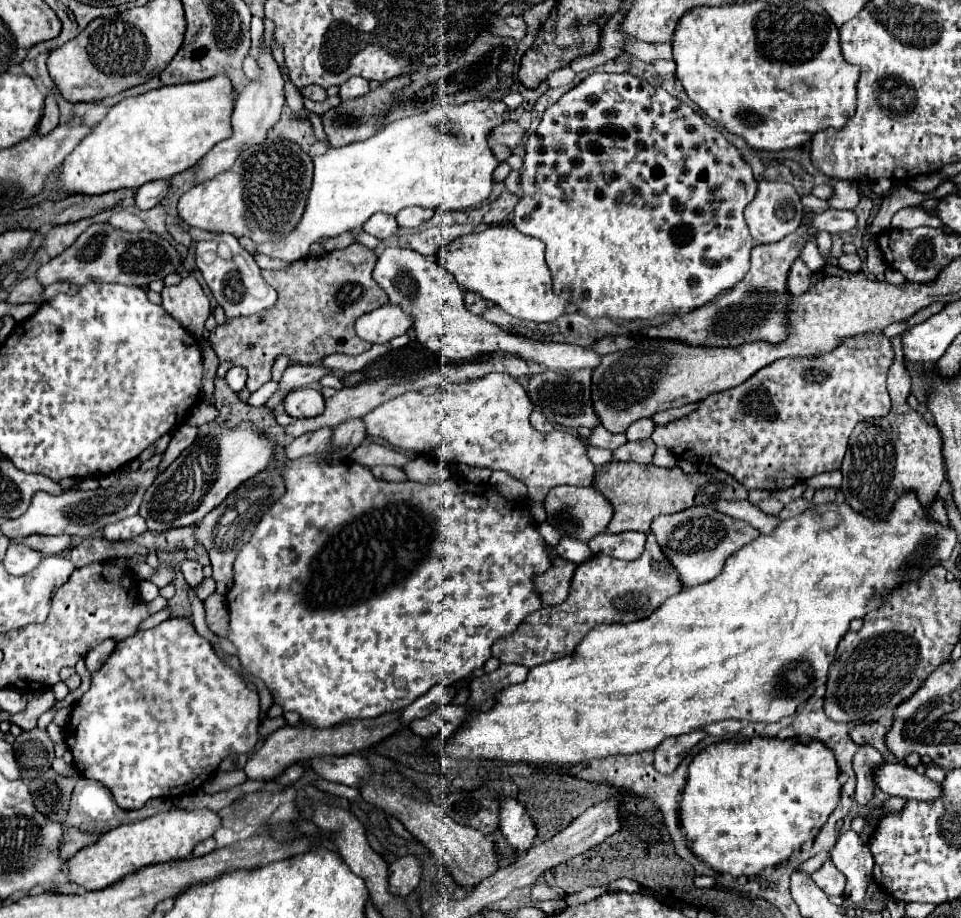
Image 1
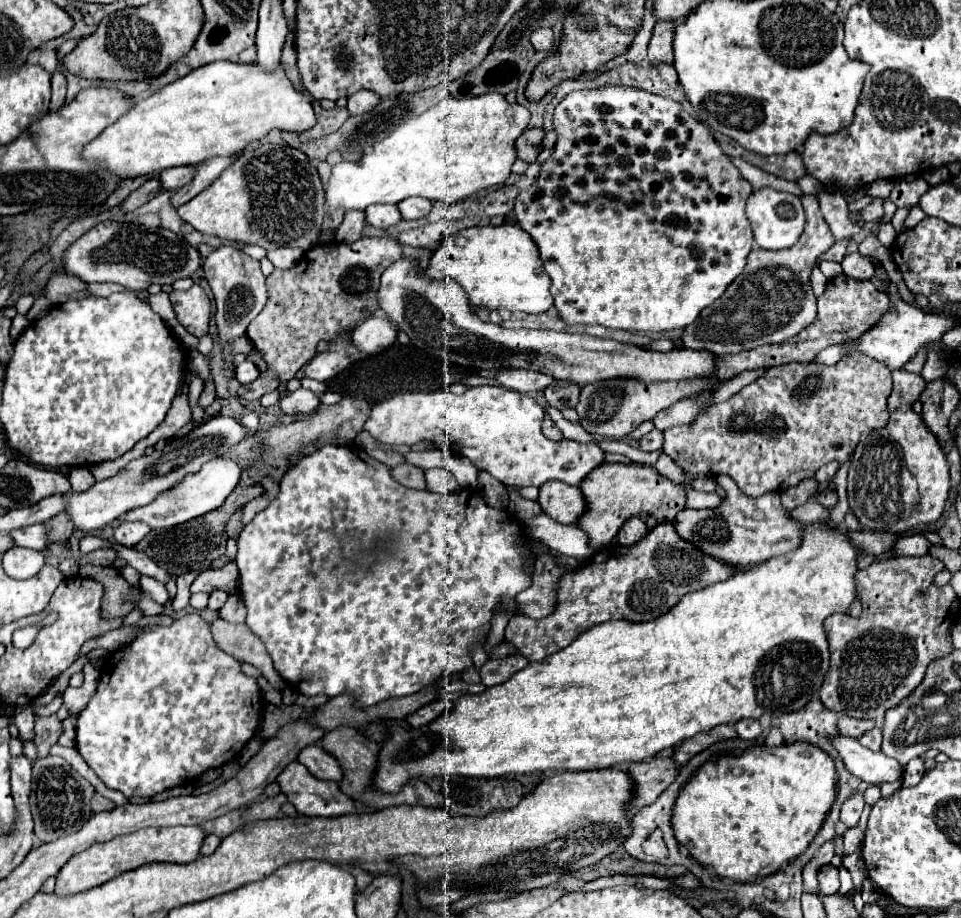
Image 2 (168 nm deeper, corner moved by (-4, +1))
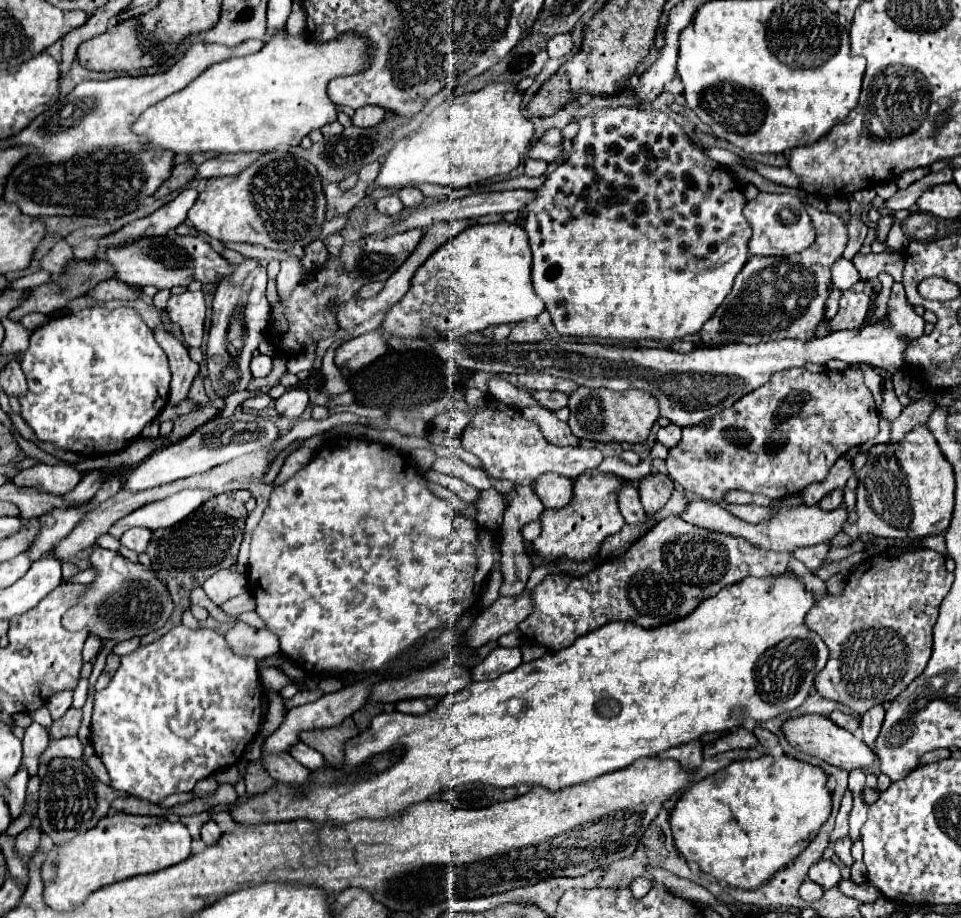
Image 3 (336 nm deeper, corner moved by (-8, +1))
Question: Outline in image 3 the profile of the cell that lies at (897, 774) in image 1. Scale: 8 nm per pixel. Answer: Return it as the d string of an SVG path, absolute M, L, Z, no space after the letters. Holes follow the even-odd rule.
M805 714L805 716L797 716L793 720L787 720L783 724L783 734L785 734L787 742L791 746L795 746L797 750L807 752L811 756L817 756L817 758L821 758L821 760L825 760L837 768L843 768L847 772L851 772L855 768L865 770L865 768L873 766L873 762L877 760L875 752L871 748L867 748L865 742L857 740L851 732L835 726L829 718L819 716L819 714Z

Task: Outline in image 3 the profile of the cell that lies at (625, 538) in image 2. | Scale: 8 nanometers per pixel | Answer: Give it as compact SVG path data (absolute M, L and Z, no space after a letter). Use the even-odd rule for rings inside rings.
M623 486L619 492L619 510L627 524L639 524L645 520L645 510L639 500L639 492L635 486Z

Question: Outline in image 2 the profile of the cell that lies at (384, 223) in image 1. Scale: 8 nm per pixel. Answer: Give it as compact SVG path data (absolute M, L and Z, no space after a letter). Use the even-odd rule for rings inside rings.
M375 204L375 206L369 206L365 210L367 214L367 222L375 228L391 228L395 226L399 220L401 220L401 214L399 214L399 208L397 206L391 206L391 204Z

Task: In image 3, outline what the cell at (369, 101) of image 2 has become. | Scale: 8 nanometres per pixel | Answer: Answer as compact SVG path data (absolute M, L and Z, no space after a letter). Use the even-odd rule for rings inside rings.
M361 106L361 110L357 110L351 120L355 126L367 128L367 126L379 124L383 120L383 114L385 114L385 110L381 106Z

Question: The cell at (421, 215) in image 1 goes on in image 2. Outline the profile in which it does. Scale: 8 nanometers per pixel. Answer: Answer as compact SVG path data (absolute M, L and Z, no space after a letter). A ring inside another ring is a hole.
M405 198L397 206L399 206L401 216L405 220L413 220L413 218L423 218L429 214L431 200L427 200L427 198Z

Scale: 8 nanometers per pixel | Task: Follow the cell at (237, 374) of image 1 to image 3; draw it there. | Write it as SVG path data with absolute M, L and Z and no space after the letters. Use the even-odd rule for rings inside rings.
M255 354L251 360L251 374L253 378L263 378L271 372L271 358L263 354Z

